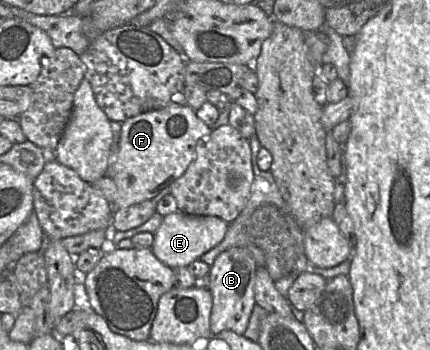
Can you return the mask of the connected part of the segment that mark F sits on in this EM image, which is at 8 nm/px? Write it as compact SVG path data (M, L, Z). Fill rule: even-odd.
M188 105L143 112L121 124L119 151L112 168L117 187L113 211L156 197L181 177L195 157L198 141L211 133Z

